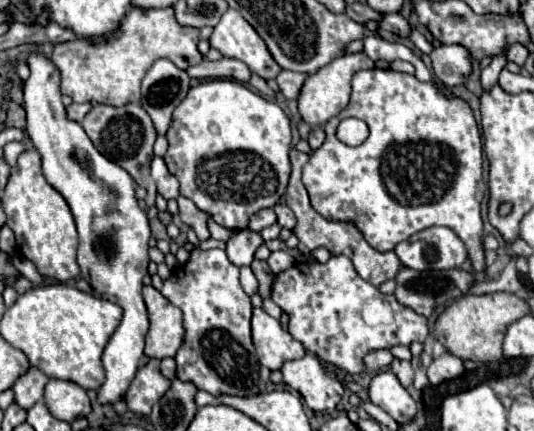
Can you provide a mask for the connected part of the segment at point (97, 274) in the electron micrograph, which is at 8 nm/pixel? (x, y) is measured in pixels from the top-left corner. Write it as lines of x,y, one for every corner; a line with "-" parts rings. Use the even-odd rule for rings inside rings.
30,54
28,68
30,68
30,78
24,82
26,130
28,130
28,136
34,142
36,150
42,156
42,170
44,170
46,180
50,182
50,186
54,186
64,196
64,200
68,202
68,206
74,214
78,236
80,236
80,246
78,246
78,266
82,270
80,276
92,286
94,296
106,298
106,300
108,300
108,296
114,296
110,300
116,302
118,306
122,306
122,310
124,310
122,322
116,328
116,332
112,334
112,338
108,340
104,354
102,354
102,366
104,366
106,380
98,388
98,396
96,396
100,406
114,404
124,398
132,378
136,376
136,372
140,368
140,358
144,356
142,350
144,350
144,336
148,332
148,316
146,316
144,300
142,300
142,278
148,272
148,240
150,240
148,216
146,216
146,210
140,208
140,204
136,200
136,194
134,194
136,184
134,184
132,176
118,164
104,158
94,148
94,144
82,130
82,126
78,122
72,122
66,118
64,104
60,102
58,68
42,54

